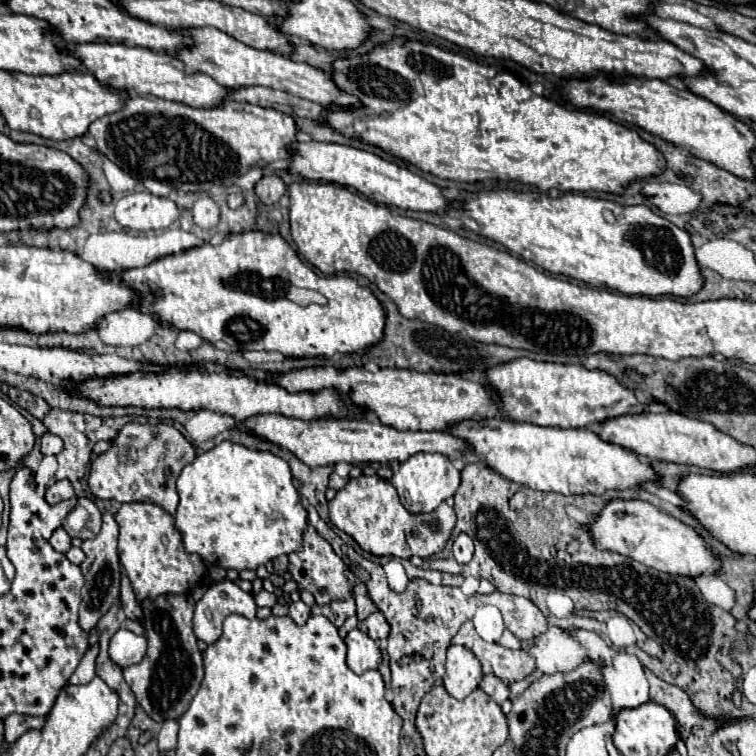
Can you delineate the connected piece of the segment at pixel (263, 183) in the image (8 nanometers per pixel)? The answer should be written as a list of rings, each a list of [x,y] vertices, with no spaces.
[[[269,174],[269,176],[263,176],[257,184],[255,184],[255,194],[259,196],[259,200],[267,206],[273,206],[277,204],[277,200],[287,192],[283,180],[277,176],[277,174]]]

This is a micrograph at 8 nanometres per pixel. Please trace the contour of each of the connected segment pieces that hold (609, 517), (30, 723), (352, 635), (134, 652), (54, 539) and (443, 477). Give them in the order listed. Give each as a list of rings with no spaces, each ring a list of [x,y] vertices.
[[[609,500],[595,516],[595,520],[587,524],[587,532],[591,534],[593,544],[597,548],[629,556],[659,572],[677,576],[697,576],[703,572],[715,574],[719,570],[719,560],[693,528],[685,526],[683,522],[675,520],[673,516],[661,512],[659,508],[643,500]]]
[[[11,714],[11,716],[5,718],[5,740],[7,740],[7,742],[15,742],[15,740],[21,738],[25,732],[29,732],[29,730],[33,730],[33,728],[43,728],[43,726],[45,726],[45,718]]]
[[[353,628],[345,636],[345,644],[347,644],[347,666],[353,672],[361,674],[365,670],[371,670],[371,668],[379,666],[379,662],[381,662],[381,650],[379,650],[377,642],[371,640],[359,628]]]
[[[117,630],[109,644],[109,656],[119,668],[139,664],[145,656],[145,650],[147,650],[145,636],[137,636],[131,630]]]
[[[57,528],[55,532],[53,532],[53,536],[51,536],[51,546],[57,550],[57,552],[61,552],[61,554],[65,554],[69,548],[71,548],[71,538],[69,538],[69,534],[63,530],[63,528]]]
[[[415,454],[407,462],[399,466],[399,470],[393,474],[391,484],[395,486],[403,506],[417,514],[417,512],[433,512],[441,502],[451,498],[459,488],[459,470],[451,464],[449,458],[441,454]]]

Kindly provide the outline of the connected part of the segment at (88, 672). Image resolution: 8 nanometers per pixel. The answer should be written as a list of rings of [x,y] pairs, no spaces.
[[[97,644],[91,646],[91,648],[85,652],[85,656],[83,656],[83,660],[79,662],[77,670],[75,670],[73,676],[69,678],[69,684],[89,684],[89,680],[93,680],[93,676],[95,676],[95,658],[97,658],[97,652],[99,652]]]

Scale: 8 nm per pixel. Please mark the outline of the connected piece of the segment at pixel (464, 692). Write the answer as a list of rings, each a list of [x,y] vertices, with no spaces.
[[[449,646],[445,670],[443,686],[457,700],[467,698],[483,680],[479,660],[465,646]]]

